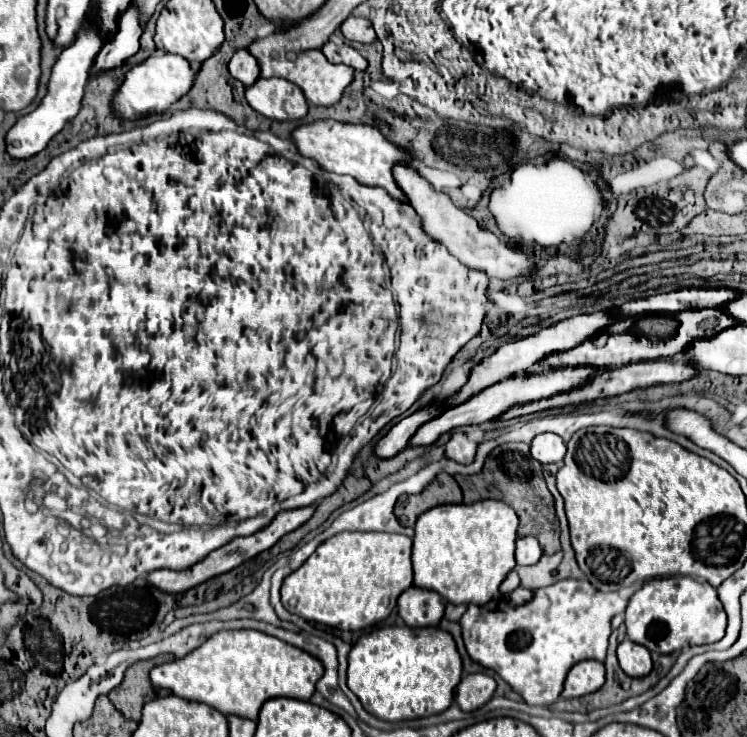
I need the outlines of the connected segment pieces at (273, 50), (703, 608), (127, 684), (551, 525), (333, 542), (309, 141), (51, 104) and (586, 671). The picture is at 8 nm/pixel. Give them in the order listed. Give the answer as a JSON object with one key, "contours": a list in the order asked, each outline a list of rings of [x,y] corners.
{"contours":[[[[281,28],[275,30],[271,36],[263,38],[263,40],[255,40],[249,50],[255,54],[255,58],[259,60],[261,66],[261,76],[263,78],[285,78],[293,84],[297,84],[307,102],[313,106],[333,106],[341,100],[343,92],[347,86],[351,86],[353,82],[353,74],[355,70],[349,66],[339,66],[339,64],[331,64],[321,50],[303,50],[303,52],[291,52],[289,46],[285,46],[285,40],[281,36]]],[[[689,576],[649,580],[631,596],[625,610],[627,638],[645,646],[649,652],[659,654],[671,654],[685,646],[717,642],[725,636],[725,624],[727,616],[715,588]]],[[[141,660],[127,668],[123,682],[111,690],[109,700],[127,720],[141,720],[141,708],[145,702],[155,698],[155,690],[149,682],[149,670],[155,666],[155,660]]],[[[503,444],[497,446],[489,458],[485,460],[485,466],[475,476],[455,476],[455,480],[461,484],[463,496],[467,504],[473,504],[477,500],[495,498],[509,504],[517,516],[519,516],[519,536],[535,536],[543,548],[545,554],[555,554],[561,550],[559,544],[559,520],[555,516],[553,496],[547,490],[547,484],[541,474],[541,464],[531,458],[527,444]]],[[[341,532],[325,540],[299,570],[285,578],[281,602],[307,622],[363,630],[385,620],[409,586],[413,586],[411,538],[387,532]]],[[[317,120],[313,124],[299,126],[293,132],[293,140],[303,156],[317,160],[325,170],[335,174],[349,174],[357,182],[367,186],[385,188],[393,198],[403,204],[409,204],[407,196],[401,192],[393,178],[393,166],[397,166],[399,162],[403,162],[405,166],[413,166],[413,154],[407,148],[401,148],[387,140],[379,132],[379,128],[365,124],[343,124],[335,120]]],[[[89,12],[85,16],[85,22],[81,26],[81,30],[77,32],[73,44],[69,44],[57,64],[53,66],[53,74],[51,74],[51,80],[49,80],[49,90],[47,90],[47,96],[43,98],[41,106],[37,110],[33,110],[31,114],[25,114],[17,120],[17,124],[9,130],[7,134],[7,152],[11,158],[17,158],[17,160],[25,160],[29,156],[35,156],[37,152],[41,152],[47,142],[63,130],[63,126],[67,124],[67,120],[71,120],[73,116],[79,114],[81,110],[81,98],[83,98],[83,88],[85,88],[85,82],[89,80],[89,70],[95,62],[95,56],[99,54],[103,46],[103,38],[99,34],[99,28],[97,28],[97,22],[95,22],[95,14]]],[[[581,660],[577,662],[563,684],[563,698],[579,698],[585,694],[591,694],[601,688],[605,682],[605,666],[597,660]]]]}

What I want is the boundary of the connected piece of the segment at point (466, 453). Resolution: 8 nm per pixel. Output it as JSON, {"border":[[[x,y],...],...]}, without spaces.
{"border":[[[455,432],[451,440],[445,444],[445,458],[455,460],[459,464],[469,464],[475,458],[475,450],[477,442],[469,440],[469,436],[463,432]]]}

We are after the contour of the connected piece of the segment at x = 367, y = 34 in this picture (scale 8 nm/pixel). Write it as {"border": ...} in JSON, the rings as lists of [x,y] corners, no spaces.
{"border":[[[349,16],[341,24],[341,32],[351,42],[365,42],[365,44],[369,44],[369,42],[373,42],[377,38],[371,22],[365,20],[365,18],[355,18],[355,16]]]}

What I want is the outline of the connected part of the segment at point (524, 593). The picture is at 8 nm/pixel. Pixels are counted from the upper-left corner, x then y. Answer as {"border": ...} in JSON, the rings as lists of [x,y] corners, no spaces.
{"border":[[[521,586],[509,594],[509,602],[511,602],[513,606],[523,606],[523,604],[529,602],[531,598],[533,598],[533,590],[527,590],[527,588],[521,588]]]}

